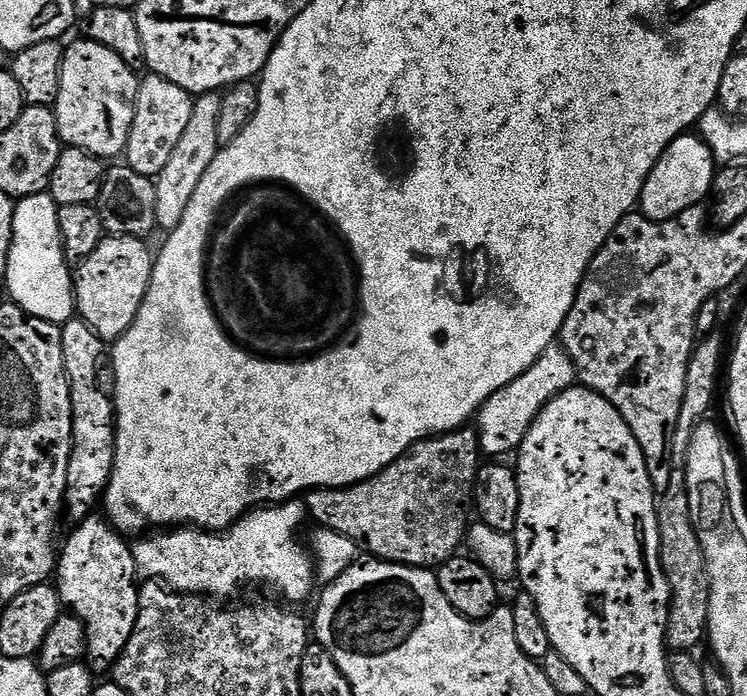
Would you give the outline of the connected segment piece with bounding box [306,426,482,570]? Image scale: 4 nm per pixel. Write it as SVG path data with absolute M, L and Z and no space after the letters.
M465 426L463 428L458 428L454 432L446 432L443 436L430 436L427 440L419 440L418 443L416 443L414 446L410 446L407 450L407 452L403 452L402 455L400 455L396 461L394 461L390 466L386 466L383 470L381 470L378 474L374 474L372 477L370 477L369 480L363 480L362 482L358 482L357 484L350 484L347 488L314 488L311 489L307 493L306 496L306 512L309 517L312 516L317 521L315 522L319 527L322 528L329 528L330 530L334 530L338 534L342 534L346 538L350 538L351 540L355 540L358 542L359 547L361 549L364 548L369 557L378 559L378 560L388 560L392 564L405 564L406 566L410 566L411 568L427 568L429 570L435 570L440 567L440 565L445 564L445 562L450 559L450 557L457 555L461 551L462 545L465 543L466 537L468 535L468 529L470 527L470 519L468 520L468 512L470 516L470 509L473 507L474 504L474 489L476 486L476 476L478 473L480 473L480 469L482 467L482 453L480 450L480 434L479 431L475 427L472 426Z

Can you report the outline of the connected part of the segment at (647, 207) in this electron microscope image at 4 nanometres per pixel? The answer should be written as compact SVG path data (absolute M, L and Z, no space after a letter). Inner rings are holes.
M696 134L679 136L658 158L654 170L646 178L646 186L642 186L640 195L639 211L651 220L669 220L682 210L703 205L706 197L711 193L712 181L718 175L717 161L708 145ZM705 196L705 200L704 200Z

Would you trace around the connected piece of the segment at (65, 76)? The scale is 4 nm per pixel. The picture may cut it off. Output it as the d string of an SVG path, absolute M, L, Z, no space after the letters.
M79 38L64 50L62 62L62 82L58 90L58 98L54 105L56 125L61 141L69 148L81 148L101 158L116 156L125 151L130 138L130 126L134 122L134 106L136 105L137 73L130 65L122 62L114 50L106 50L106 46L98 46L98 42L87 38Z

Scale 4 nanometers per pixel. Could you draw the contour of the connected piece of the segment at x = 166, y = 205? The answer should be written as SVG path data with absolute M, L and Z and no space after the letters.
M207 92L205 96L197 96L192 101L192 113L178 146L170 153L165 168L154 178L154 214L156 227L165 233L173 232L182 222L182 214L186 214L186 206L190 206L190 198L194 198L194 190L198 190L198 182L210 170L210 162L219 154L221 144L218 142L218 114L222 110L220 92Z

